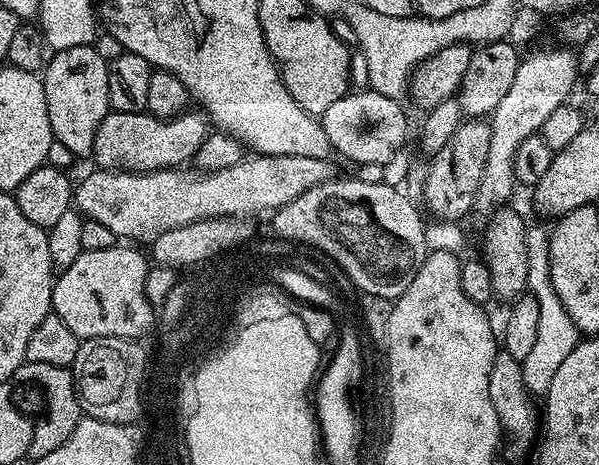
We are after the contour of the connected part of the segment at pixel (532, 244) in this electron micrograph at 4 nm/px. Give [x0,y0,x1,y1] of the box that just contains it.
[523,229,581,396]

